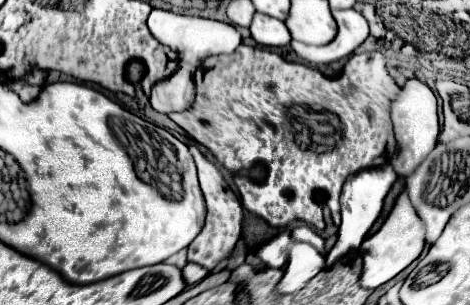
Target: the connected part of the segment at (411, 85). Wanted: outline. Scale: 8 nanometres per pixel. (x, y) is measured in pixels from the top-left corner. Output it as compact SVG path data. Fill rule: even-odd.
M409 79L391 105L391 119L395 127L395 139L397 139L397 155L395 155L395 161L391 161L391 165L395 167L397 175L407 177L411 171L415 171L421 159L425 159L433 151L437 143L439 123L437 123L435 93L419 79Z

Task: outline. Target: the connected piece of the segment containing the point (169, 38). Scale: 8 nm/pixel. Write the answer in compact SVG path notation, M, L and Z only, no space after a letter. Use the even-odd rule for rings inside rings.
M151 9L147 25L149 25L149 31L153 33L155 39L159 39L163 45L171 47L179 55L181 61L187 61L195 67L199 67L203 63L203 59L207 59L211 55L233 53L241 45L241 33L233 25L213 21L213 19L179 15L179 13L163 11L163 9Z

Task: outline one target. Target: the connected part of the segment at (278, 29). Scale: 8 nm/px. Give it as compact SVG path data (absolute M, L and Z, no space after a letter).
M263 13L253 15L249 29L251 29L251 37L265 47L281 47L281 45L289 45L291 41L291 35L285 23Z

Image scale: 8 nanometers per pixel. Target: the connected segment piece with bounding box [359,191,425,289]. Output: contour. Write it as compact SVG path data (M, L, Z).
M403 191L395 205L393 211L389 213L387 221L383 223L383 227L369 239L365 239L361 243L361 255L363 255L363 273L361 273L361 287L365 289L377 289L379 285L387 283L389 279L393 279L397 273L401 273L407 265L411 265L423 251L425 247L425 239L423 239L423 223L417 217L407 191Z

